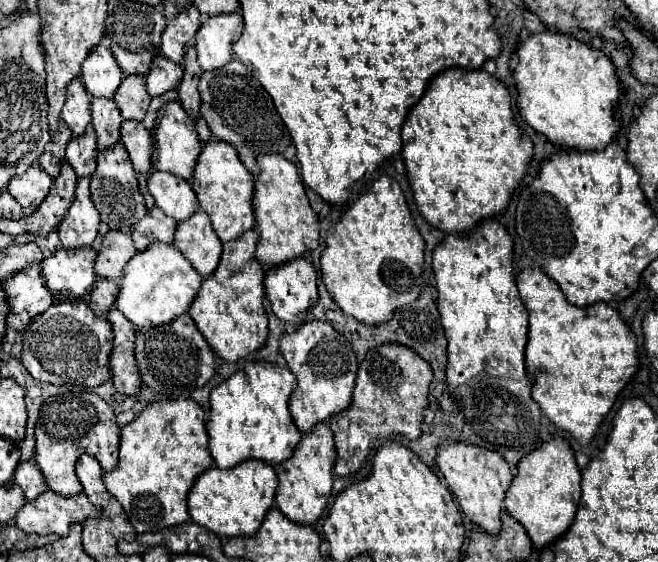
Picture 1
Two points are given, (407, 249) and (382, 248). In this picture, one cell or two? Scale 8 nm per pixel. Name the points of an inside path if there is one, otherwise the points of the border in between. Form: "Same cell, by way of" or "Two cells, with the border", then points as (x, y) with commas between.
Same cell, by way of (395, 252)

